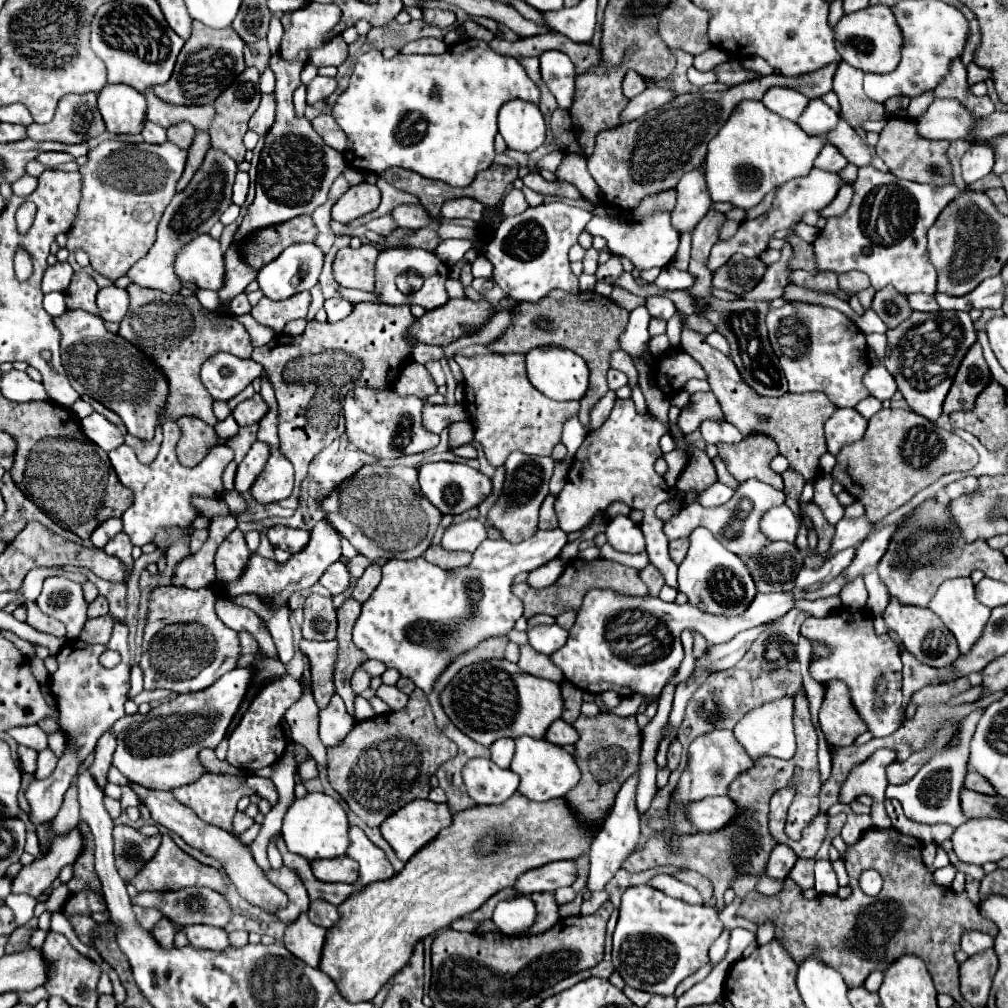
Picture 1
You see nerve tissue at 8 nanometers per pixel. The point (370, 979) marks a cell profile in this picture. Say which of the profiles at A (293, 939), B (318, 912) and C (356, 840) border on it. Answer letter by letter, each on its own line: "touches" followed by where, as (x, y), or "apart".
A: touches (322, 952)
B: touches (340, 918)
C: touches (376, 881)

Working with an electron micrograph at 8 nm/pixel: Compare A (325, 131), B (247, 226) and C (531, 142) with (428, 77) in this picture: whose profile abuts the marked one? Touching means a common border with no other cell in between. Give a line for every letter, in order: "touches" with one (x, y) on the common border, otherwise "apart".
A: touches (341, 129)
B: touches (345, 158)
C: touches (507, 102)

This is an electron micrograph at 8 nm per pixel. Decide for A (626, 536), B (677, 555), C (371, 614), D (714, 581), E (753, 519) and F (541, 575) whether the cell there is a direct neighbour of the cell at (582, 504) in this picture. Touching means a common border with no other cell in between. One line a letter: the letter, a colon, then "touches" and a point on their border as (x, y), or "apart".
A: touches (643, 536)
B: touches (669, 554)
C: touches (563, 529)
D: touches (676, 578)
E: touches (664, 532)
F: apart

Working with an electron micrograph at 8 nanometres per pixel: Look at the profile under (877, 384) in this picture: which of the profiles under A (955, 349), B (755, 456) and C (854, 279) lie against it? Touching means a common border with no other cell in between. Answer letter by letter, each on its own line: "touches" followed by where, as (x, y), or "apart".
A: touches (891, 374)
B: apart
C: apart

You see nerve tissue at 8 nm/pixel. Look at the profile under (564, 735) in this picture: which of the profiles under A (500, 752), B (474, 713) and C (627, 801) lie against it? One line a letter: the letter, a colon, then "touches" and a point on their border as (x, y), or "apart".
A: apart
B: touches (550, 724)
C: apart

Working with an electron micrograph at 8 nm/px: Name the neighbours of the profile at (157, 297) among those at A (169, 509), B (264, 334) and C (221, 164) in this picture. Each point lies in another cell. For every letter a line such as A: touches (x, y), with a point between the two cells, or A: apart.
A: touches (158, 450)
B: touches (245, 329)
C: touches (154, 289)

